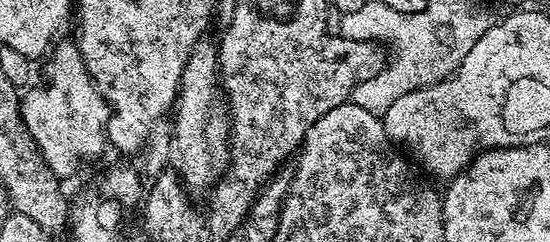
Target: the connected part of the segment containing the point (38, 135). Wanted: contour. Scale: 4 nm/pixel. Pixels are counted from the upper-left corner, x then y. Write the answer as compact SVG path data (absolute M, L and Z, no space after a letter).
M69 40L54 43L48 53L45 84L24 93L23 122L55 175L68 178L84 160L93 160L107 148L111 109L85 65L80 47Z

